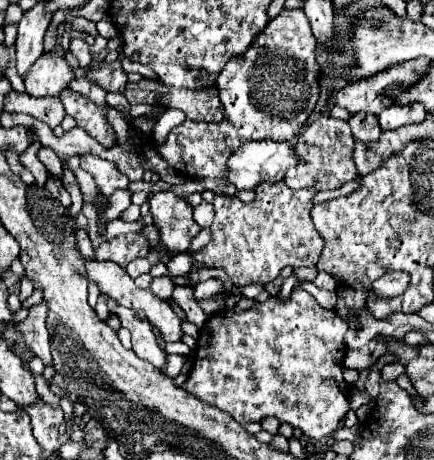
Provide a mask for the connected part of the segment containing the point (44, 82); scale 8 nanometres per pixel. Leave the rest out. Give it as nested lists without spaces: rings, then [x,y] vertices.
[[[44,53],[40,61],[32,65],[32,73],[28,73],[24,85],[26,91],[34,97],[48,97],[48,95],[60,95],[60,91],[66,89],[72,79],[74,71],[64,57]]]

